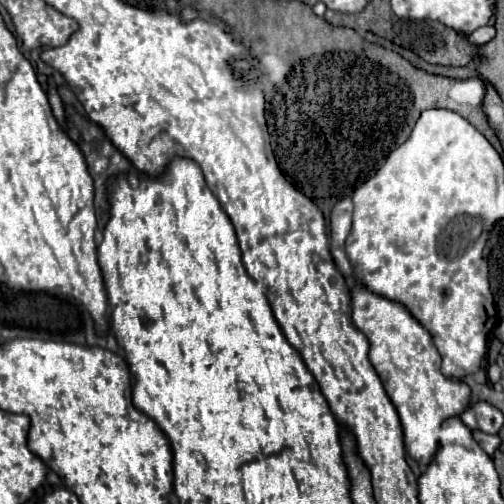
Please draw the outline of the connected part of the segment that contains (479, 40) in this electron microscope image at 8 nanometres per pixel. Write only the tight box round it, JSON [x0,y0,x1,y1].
[466,25,496,45]

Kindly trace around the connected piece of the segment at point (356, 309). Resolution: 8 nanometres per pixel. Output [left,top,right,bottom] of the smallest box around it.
[352,285,470,467]

